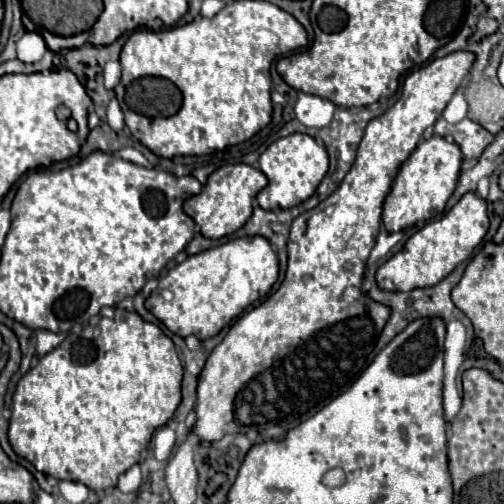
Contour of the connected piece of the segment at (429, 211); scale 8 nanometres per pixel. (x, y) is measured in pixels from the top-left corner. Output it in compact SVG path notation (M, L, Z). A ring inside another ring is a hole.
M431 136L429 140L423 140L415 152L399 166L391 190L385 196L383 202L383 224L389 232L399 232L407 226L413 226L417 222L433 220L445 210L445 204L449 196L453 194L461 170L461 148L443 138L443 136Z

